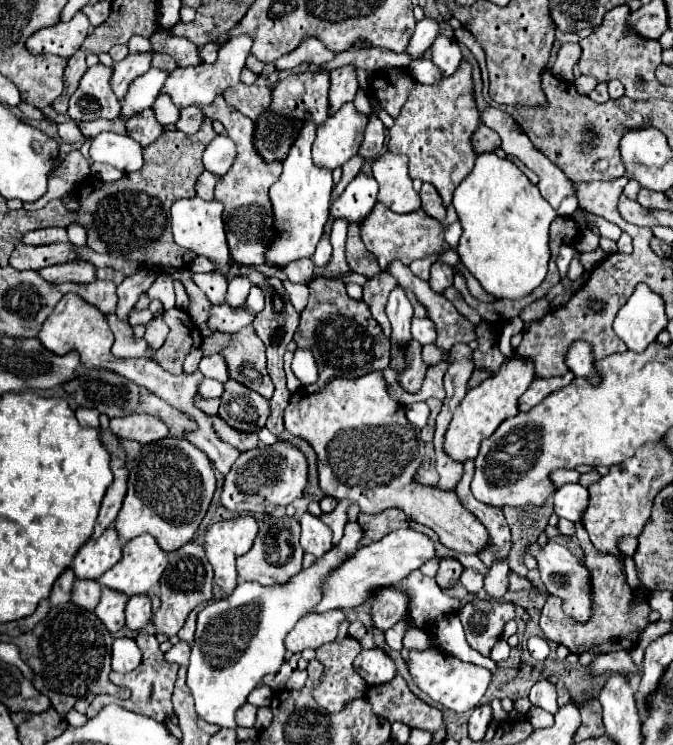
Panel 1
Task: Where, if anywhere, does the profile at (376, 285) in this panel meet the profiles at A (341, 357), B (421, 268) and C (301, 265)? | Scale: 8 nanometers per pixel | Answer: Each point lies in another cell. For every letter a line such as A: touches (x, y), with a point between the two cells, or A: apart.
A: touches (374, 319)
B: apart
C: apart

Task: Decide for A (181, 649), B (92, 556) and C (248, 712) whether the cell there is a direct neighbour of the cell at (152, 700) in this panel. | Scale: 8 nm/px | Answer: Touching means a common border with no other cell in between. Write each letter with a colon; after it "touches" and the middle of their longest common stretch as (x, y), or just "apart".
A: touches (169, 662)
B: apart
C: apart

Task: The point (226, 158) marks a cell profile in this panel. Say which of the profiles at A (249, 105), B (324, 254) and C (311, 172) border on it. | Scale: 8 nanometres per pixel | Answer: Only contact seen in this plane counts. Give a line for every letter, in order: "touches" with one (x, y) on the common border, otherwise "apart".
A: apart
B: apart
C: apart

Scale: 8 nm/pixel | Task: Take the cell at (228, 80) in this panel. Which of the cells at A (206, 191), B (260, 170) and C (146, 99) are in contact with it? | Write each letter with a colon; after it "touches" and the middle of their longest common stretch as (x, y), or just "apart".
A: apart
B: touches (213, 101)
C: touches (164, 82)

